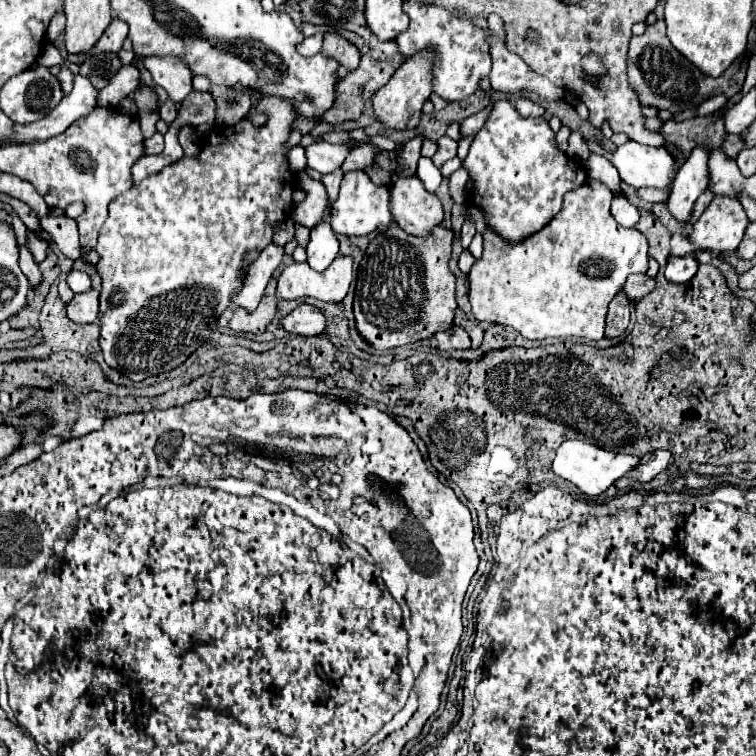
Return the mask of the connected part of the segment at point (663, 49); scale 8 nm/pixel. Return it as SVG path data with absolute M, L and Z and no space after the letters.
M658 18L648 28L650 32L632 38L632 42L642 42L642 106L654 106L658 110L668 110L676 114L694 108L700 102L714 98L716 94L724 94L730 100L734 94L742 90L742 84L746 80L746 68L748 68L746 54L734 60L734 64L718 80L714 80L710 76L702 76L702 72L698 72L694 64L690 64L682 54L678 54L676 48L672 48L662 18Z

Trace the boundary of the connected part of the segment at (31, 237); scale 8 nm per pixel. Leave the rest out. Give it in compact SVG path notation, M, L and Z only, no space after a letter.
M28 230L28 250L34 254L36 264L40 264L46 258L46 254L48 254L48 242L40 240L34 232Z

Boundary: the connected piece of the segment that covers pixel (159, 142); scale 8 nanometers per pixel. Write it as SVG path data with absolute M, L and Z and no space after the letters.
M156 132L152 138L144 142L144 146L146 146L146 154L160 154L164 150L164 136Z

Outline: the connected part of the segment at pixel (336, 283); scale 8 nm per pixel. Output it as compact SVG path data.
M338 256L326 268L326 272L314 272L306 262L302 262L302 264L294 262L288 268L284 268L284 272L280 274L278 286L276 286L276 296L280 300L296 300L296 298L310 296L310 298L316 298L322 302L334 302L336 304L336 302L344 300L350 282L352 282L352 258L350 256Z

